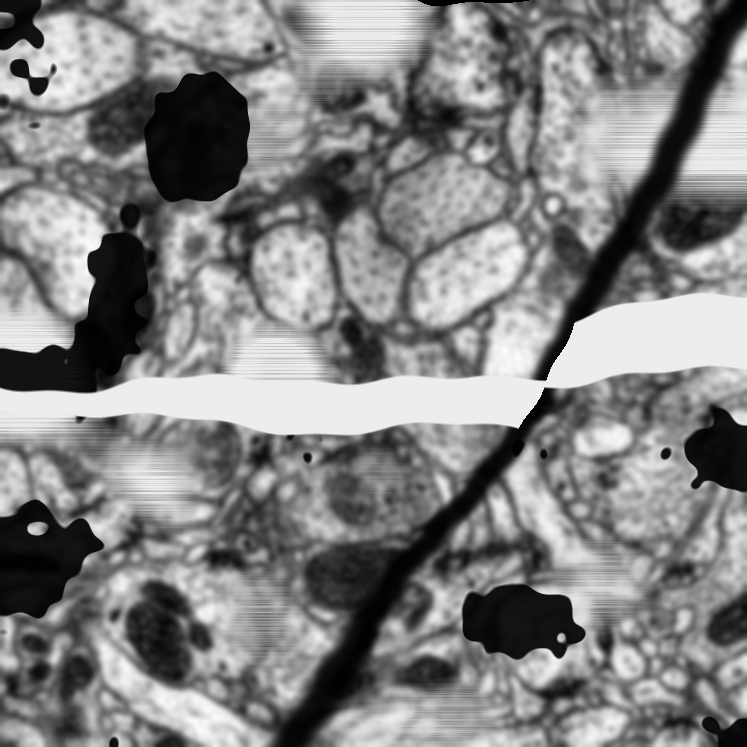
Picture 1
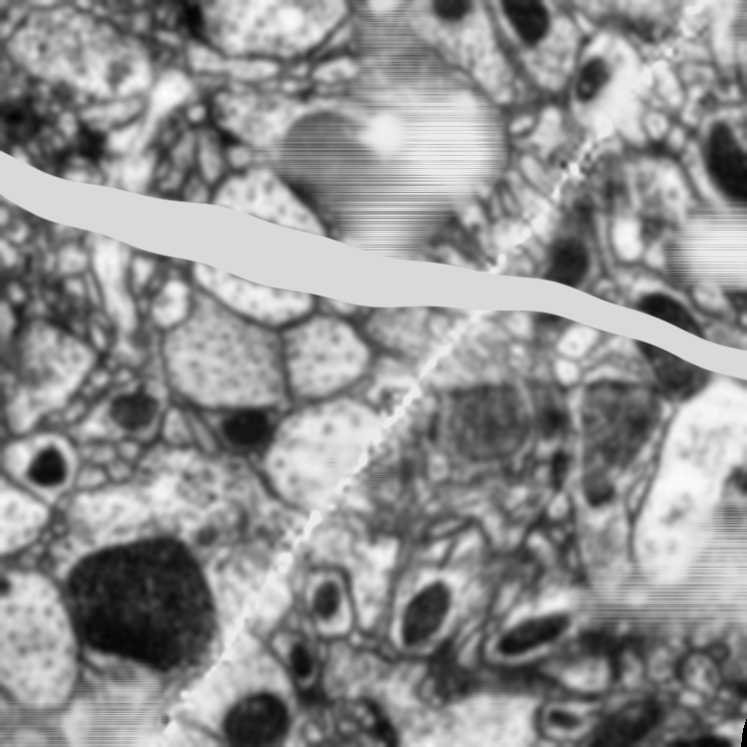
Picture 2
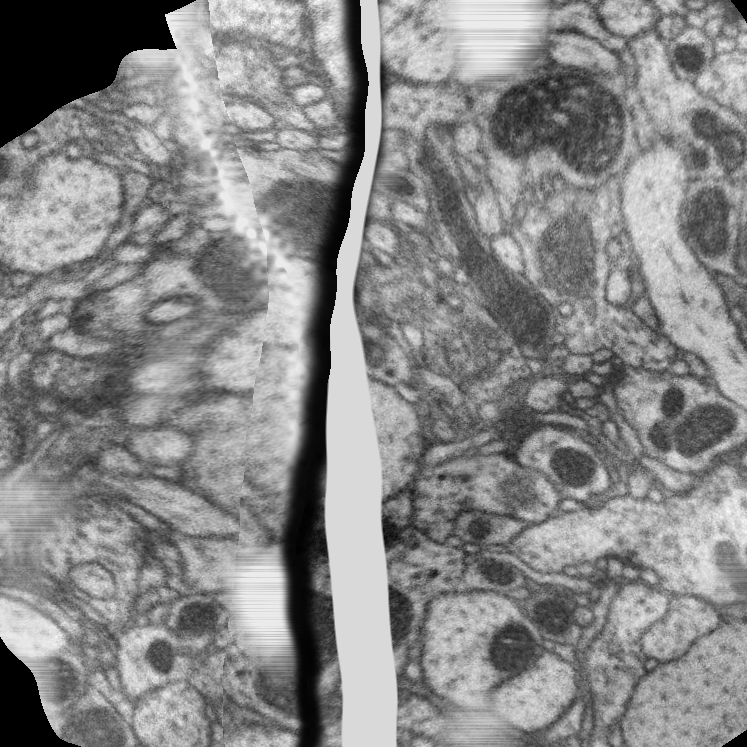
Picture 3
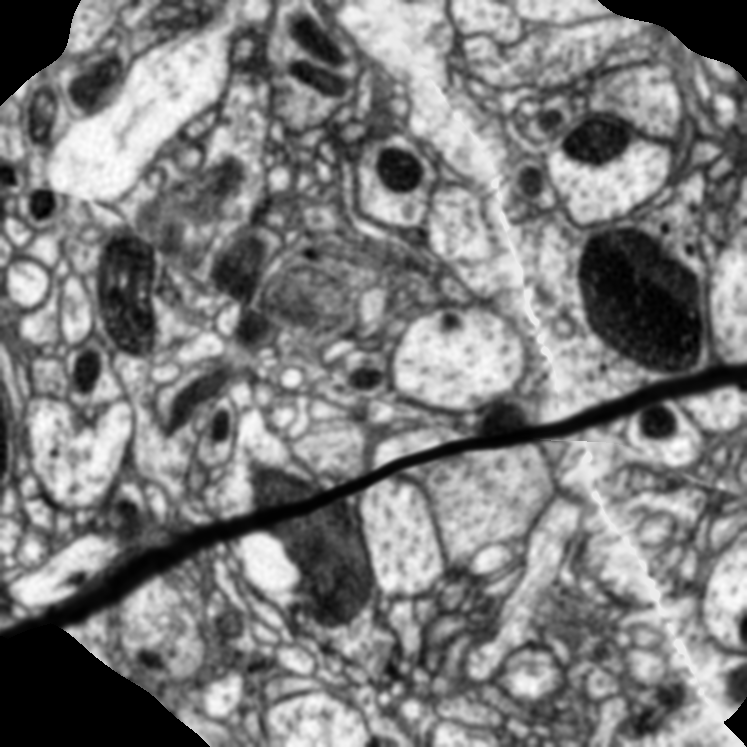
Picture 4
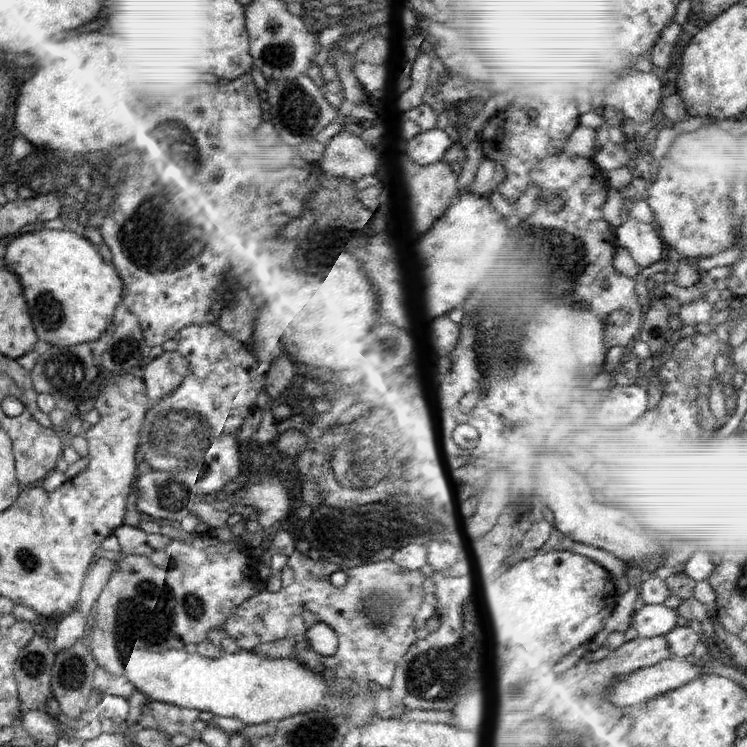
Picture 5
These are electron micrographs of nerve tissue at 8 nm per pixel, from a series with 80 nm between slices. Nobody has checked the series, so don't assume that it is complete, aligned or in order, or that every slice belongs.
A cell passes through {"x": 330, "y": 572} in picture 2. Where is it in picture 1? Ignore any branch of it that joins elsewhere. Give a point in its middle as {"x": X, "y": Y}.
{"x": 180, "y": 329}

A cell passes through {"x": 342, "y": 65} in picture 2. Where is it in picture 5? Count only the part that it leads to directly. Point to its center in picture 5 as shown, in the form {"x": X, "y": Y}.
{"x": 639, "y": 238}

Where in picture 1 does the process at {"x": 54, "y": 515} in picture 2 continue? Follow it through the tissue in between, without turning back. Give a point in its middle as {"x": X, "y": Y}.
{"x": 217, "y": 16}

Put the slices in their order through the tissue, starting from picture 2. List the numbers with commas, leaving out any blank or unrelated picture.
2, 4, 3, 5, 1

